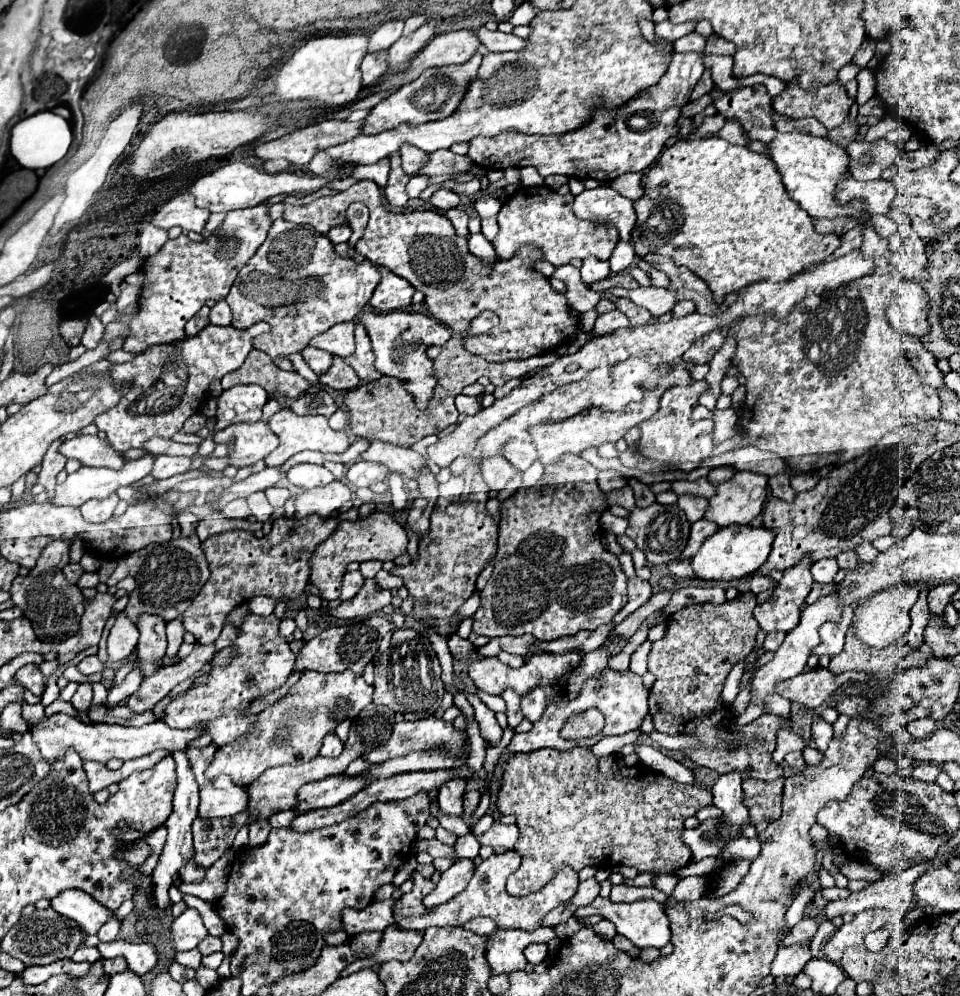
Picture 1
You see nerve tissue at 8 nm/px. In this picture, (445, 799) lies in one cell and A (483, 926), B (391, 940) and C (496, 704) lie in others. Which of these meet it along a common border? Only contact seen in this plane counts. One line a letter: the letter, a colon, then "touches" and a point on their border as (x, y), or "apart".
A: apart
B: apart
C: apart

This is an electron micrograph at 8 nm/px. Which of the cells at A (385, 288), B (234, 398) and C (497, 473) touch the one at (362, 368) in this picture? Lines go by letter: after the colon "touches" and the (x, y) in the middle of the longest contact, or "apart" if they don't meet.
A: apart
B: apart
C: apart

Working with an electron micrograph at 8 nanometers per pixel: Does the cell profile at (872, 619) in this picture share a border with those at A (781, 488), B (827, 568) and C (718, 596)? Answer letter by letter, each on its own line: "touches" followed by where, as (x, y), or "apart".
A: apart
B: apart
C: apart

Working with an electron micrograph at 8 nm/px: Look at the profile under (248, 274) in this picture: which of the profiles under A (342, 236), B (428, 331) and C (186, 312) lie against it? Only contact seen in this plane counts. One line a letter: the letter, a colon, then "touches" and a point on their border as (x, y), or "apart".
A: touches (330, 240)
B: touches (360, 313)
C: touches (248, 260)

